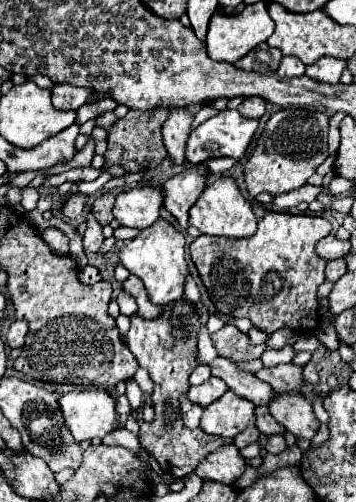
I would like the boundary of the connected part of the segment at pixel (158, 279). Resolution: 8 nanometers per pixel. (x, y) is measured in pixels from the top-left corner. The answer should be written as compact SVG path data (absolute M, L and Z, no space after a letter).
M163 218L153 222L149 228L141 230L133 240L129 240L119 250L121 264L135 276L139 276L149 292L149 300L153 304L165 306L173 300L183 298L183 282L189 274L185 262L185 234L175 230L175 226Z

